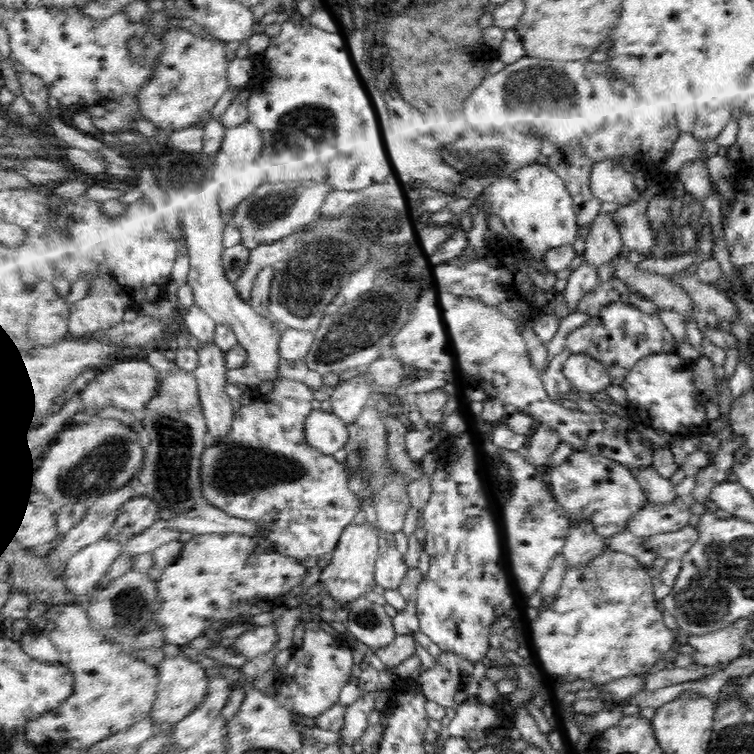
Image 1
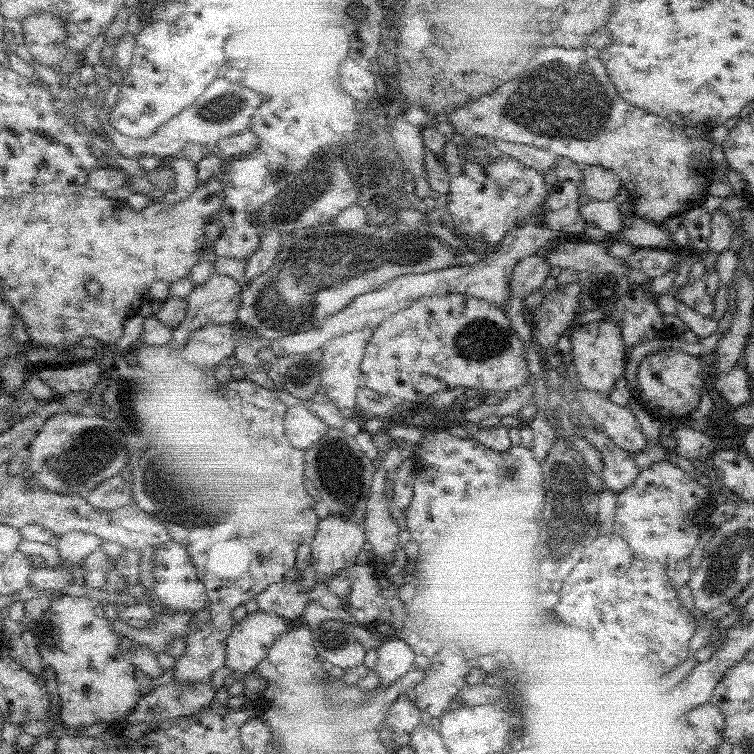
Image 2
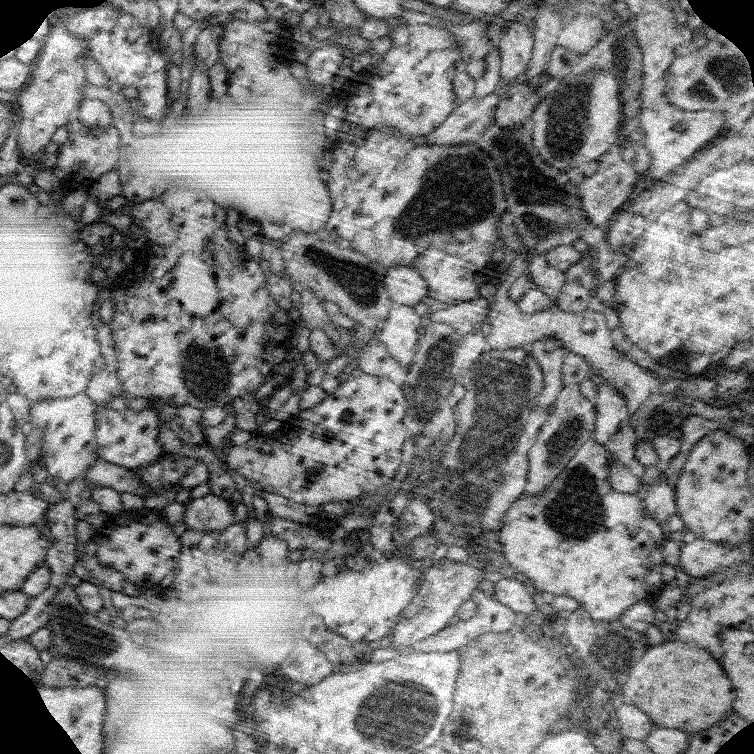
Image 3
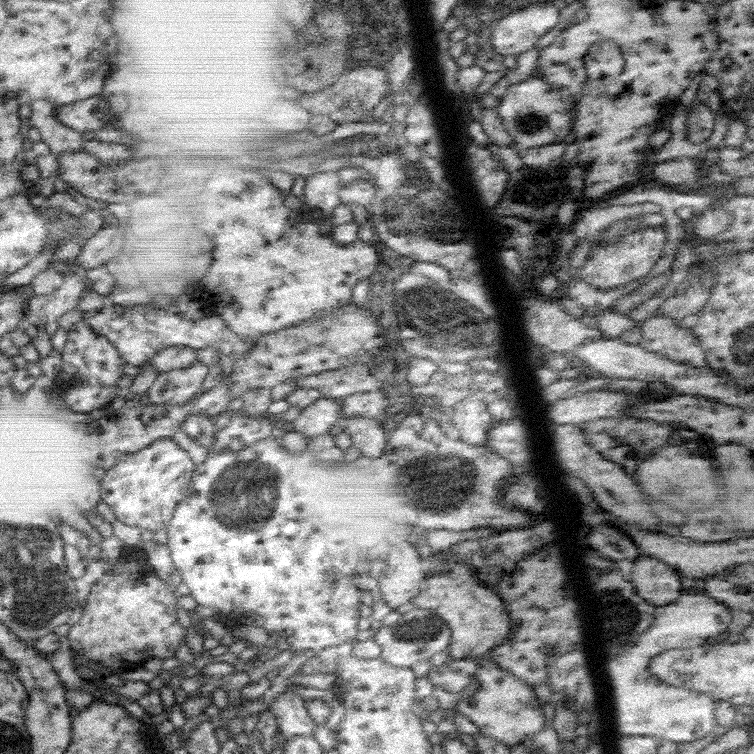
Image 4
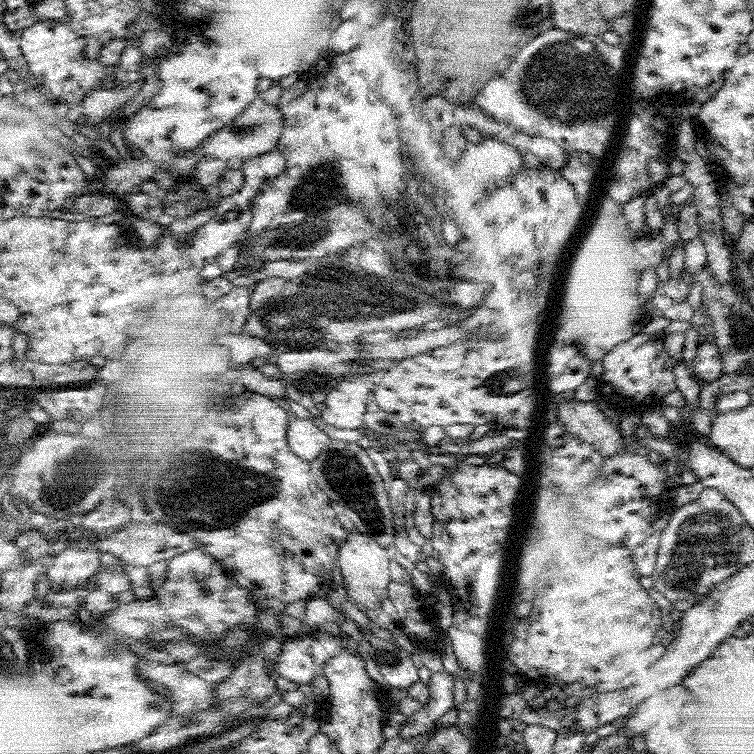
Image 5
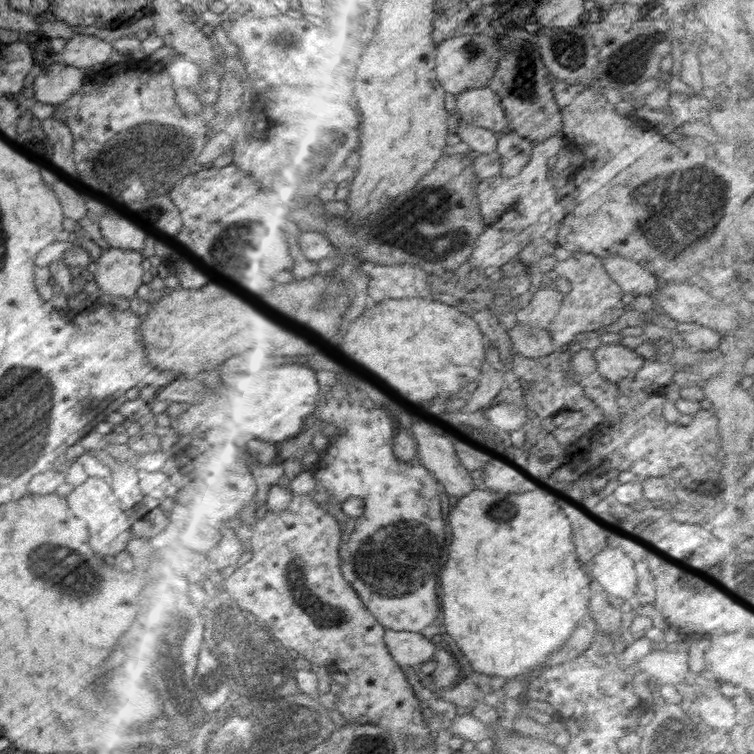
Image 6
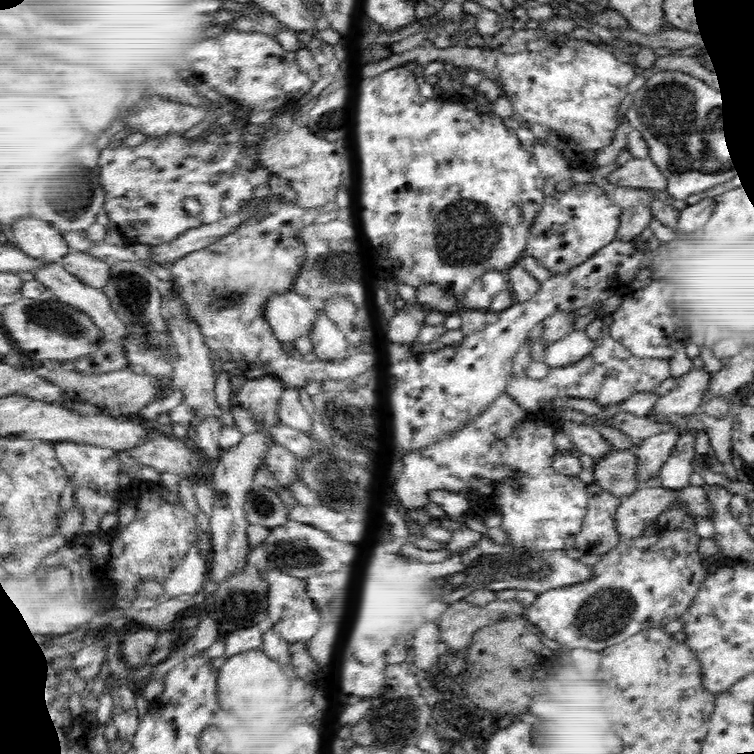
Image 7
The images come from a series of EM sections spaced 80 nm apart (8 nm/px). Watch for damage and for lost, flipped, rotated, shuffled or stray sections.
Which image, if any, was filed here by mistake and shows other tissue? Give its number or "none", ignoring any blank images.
6

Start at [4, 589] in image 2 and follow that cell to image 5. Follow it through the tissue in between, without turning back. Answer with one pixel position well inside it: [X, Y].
[17, 587]

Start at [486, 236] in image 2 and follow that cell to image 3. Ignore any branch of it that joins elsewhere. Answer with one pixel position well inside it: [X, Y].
[362, 607]

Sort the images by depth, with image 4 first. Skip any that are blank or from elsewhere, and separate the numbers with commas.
4, 7, 1, 3, 5, 2

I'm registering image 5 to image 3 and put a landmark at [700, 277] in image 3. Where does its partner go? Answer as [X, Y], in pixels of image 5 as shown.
[61, 292]

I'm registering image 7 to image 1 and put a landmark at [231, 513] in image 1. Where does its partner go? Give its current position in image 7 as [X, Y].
[178, 257]

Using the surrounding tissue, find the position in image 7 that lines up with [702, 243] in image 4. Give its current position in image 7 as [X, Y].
[89, 570]

